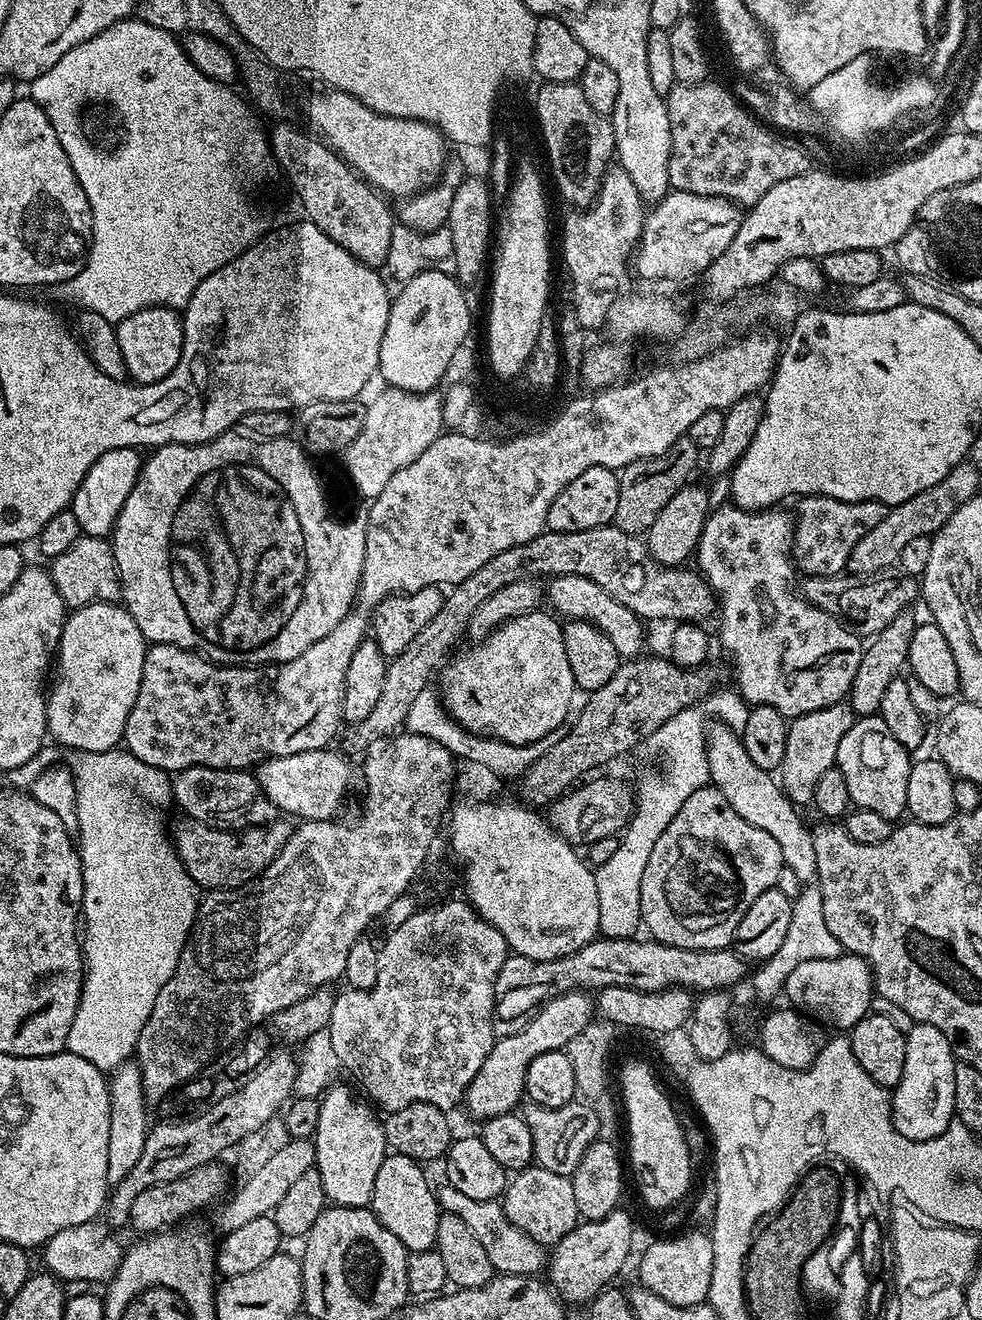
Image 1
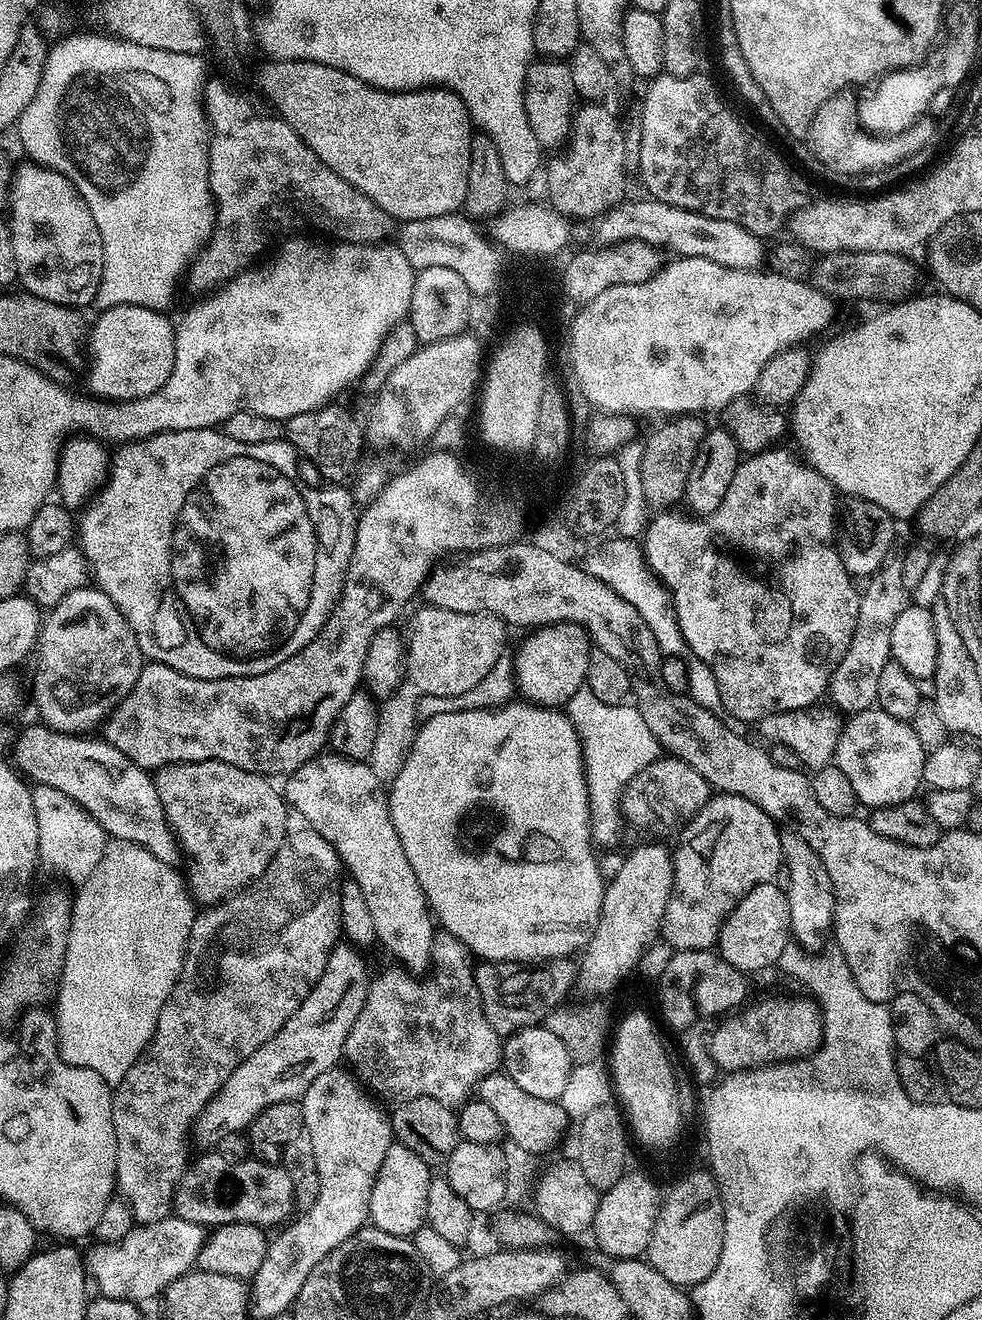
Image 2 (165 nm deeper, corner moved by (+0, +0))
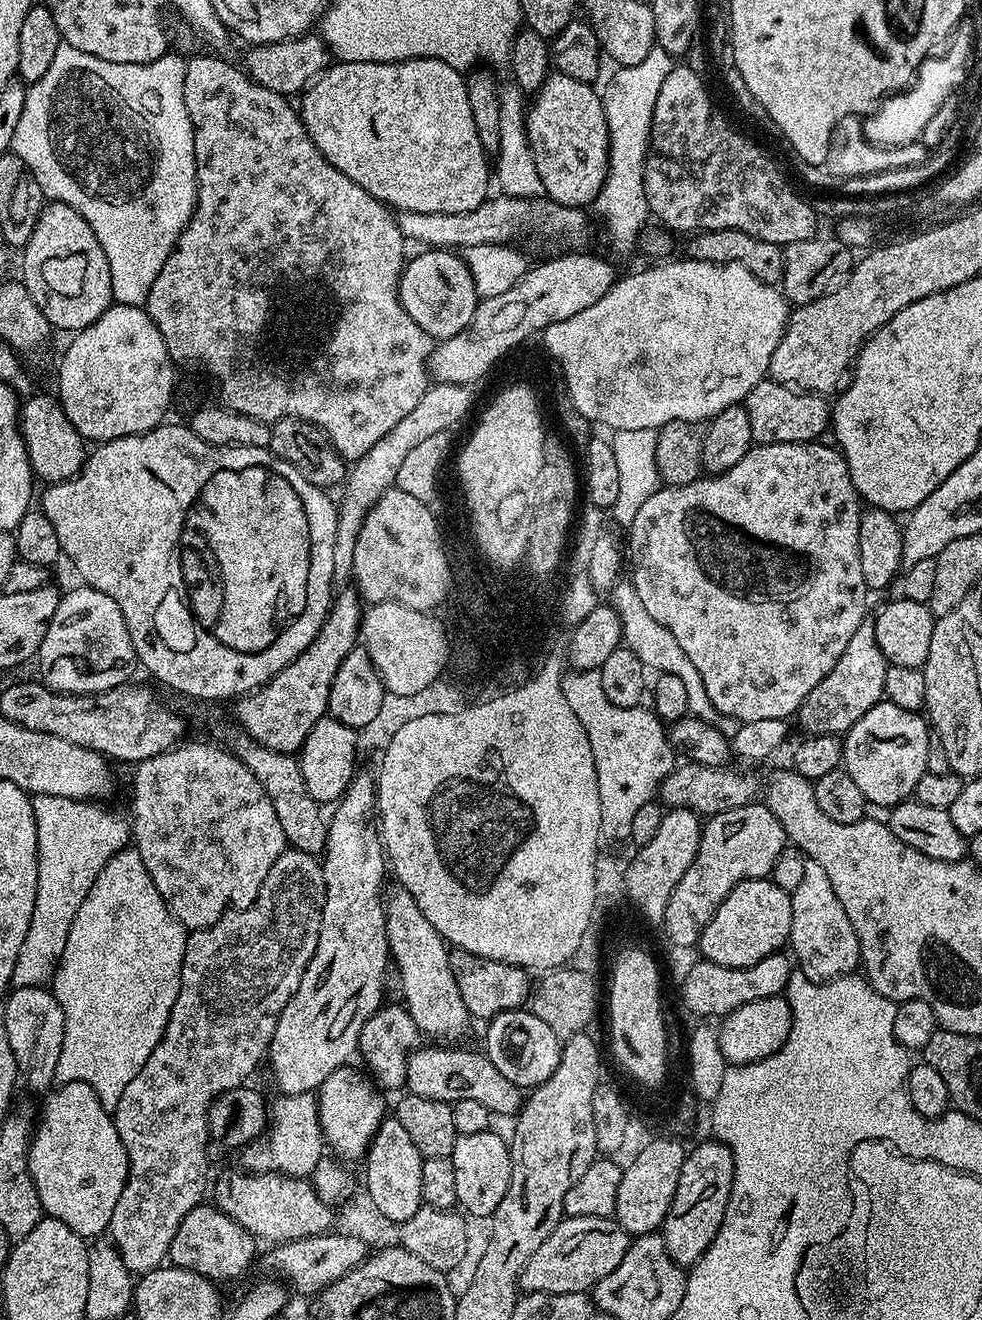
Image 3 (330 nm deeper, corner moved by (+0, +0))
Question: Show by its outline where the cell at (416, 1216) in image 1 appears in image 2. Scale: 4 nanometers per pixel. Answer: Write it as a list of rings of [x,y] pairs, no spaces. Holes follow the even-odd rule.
[[[393,1143],[382,1158],[382,1166],[376,1175],[374,1190],[370,1194],[368,1214],[375,1227],[386,1230],[386,1234],[411,1238],[426,1224],[426,1190],[434,1177],[433,1169],[414,1150]]]

